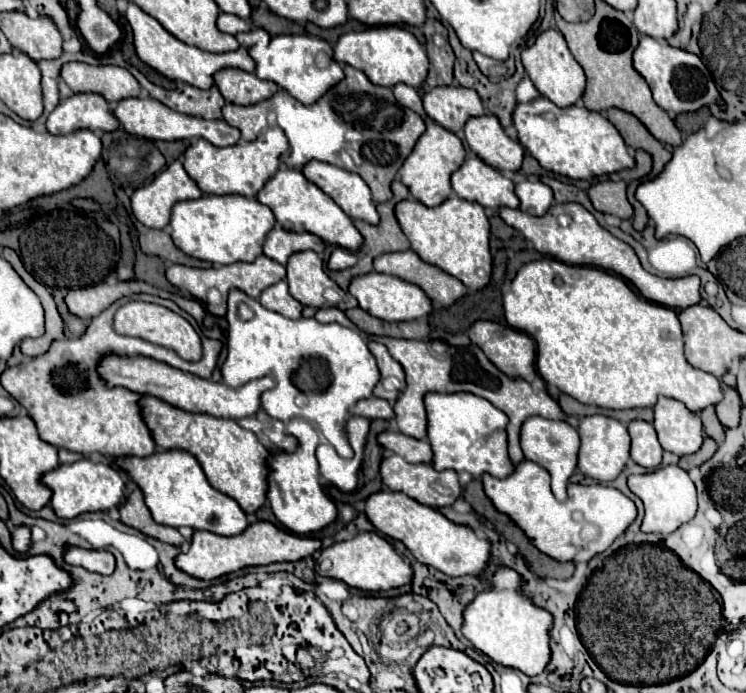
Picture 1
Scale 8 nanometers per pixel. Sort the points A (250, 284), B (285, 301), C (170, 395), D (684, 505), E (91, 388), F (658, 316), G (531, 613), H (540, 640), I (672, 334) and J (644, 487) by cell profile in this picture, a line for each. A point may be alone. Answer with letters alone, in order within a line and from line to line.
A
B
C
D J
E
F I
G H

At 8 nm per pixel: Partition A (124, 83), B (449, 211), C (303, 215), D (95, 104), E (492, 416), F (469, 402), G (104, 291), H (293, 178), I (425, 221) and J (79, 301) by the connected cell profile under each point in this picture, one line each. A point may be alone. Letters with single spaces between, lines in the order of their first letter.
A
B I
C H
D
E F
G J

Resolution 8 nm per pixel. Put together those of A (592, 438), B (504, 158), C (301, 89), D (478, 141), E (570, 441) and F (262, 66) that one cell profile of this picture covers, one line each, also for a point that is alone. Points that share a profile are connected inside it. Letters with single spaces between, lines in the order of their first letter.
A
B D
C F
E

